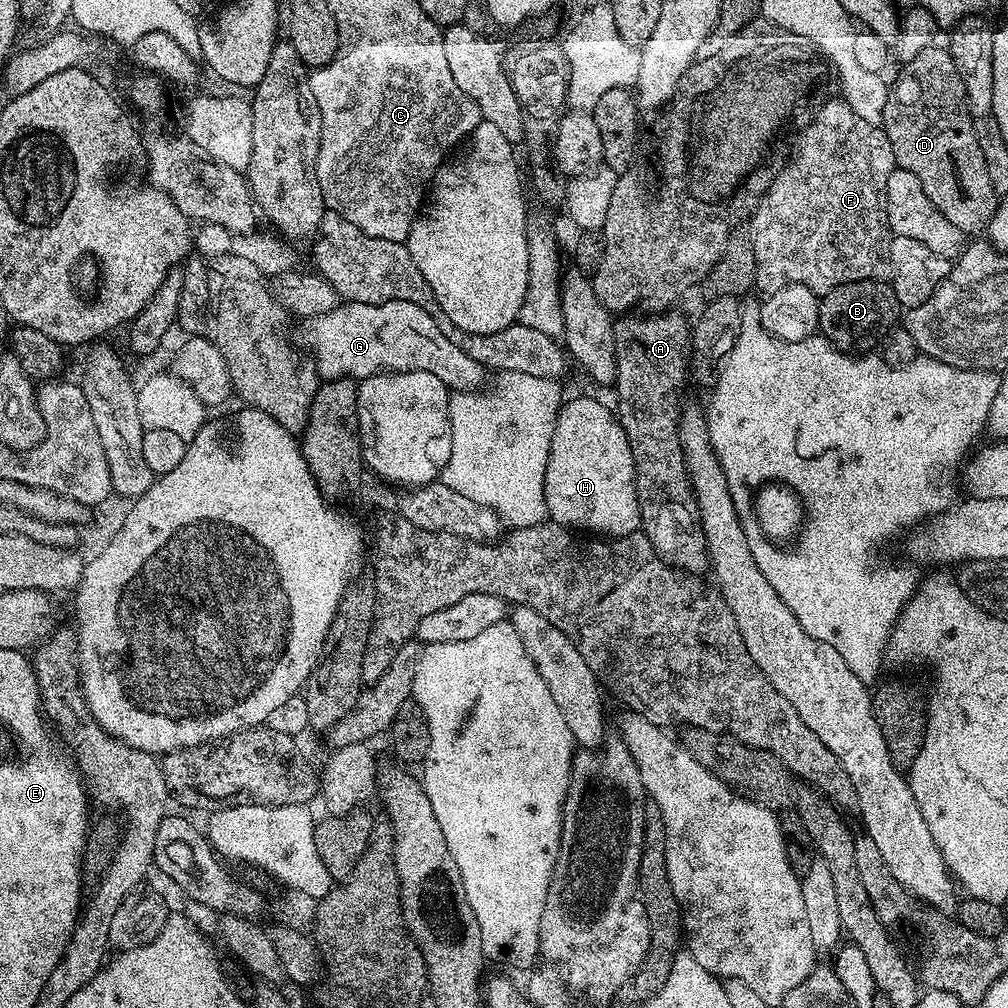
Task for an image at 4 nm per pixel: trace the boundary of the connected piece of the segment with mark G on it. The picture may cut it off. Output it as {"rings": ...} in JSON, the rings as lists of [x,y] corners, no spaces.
{"rings":[[[344,302],[326,314],[301,319],[299,324],[299,343],[315,360],[316,373],[324,380],[355,378],[362,381],[367,376],[394,372],[425,372],[434,374],[449,390],[476,390],[485,383],[484,365],[458,350],[458,346],[438,330],[438,322],[434,322],[432,315],[414,302]]]}

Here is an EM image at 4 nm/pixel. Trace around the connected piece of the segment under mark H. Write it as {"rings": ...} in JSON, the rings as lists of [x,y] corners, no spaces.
{"rings":[[[576,396],[565,399],[560,405],[556,414],[556,425],[550,442],[550,454],[546,466],[546,478],[544,479],[544,497],[546,498],[546,510],[548,511],[551,523],[563,524],[569,530],[579,530],[584,534],[595,534],[600,538],[615,538],[617,536],[631,536],[640,528],[640,503],[636,493],[636,467],[634,466],[634,454],[630,450],[630,442],[626,438],[626,430],[620,424],[617,413],[612,412],[600,400],[592,396]]]}

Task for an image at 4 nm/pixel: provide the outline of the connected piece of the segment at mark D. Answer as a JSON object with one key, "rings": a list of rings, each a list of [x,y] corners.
{"rings":[[[933,46],[899,70],[900,77],[888,94],[882,125],[894,150],[896,167],[910,170],[922,182],[930,202],[958,230],[983,233],[994,218],[998,197],[994,182],[990,182],[990,170],[986,170],[986,158],[982,158],[980,139],[974,134],[966,86],[954,58],[947,47]]]}

